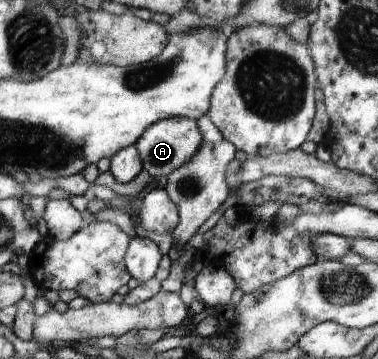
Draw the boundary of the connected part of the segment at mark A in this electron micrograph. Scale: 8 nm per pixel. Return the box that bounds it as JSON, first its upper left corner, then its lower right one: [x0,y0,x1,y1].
[134,118,203,178]

